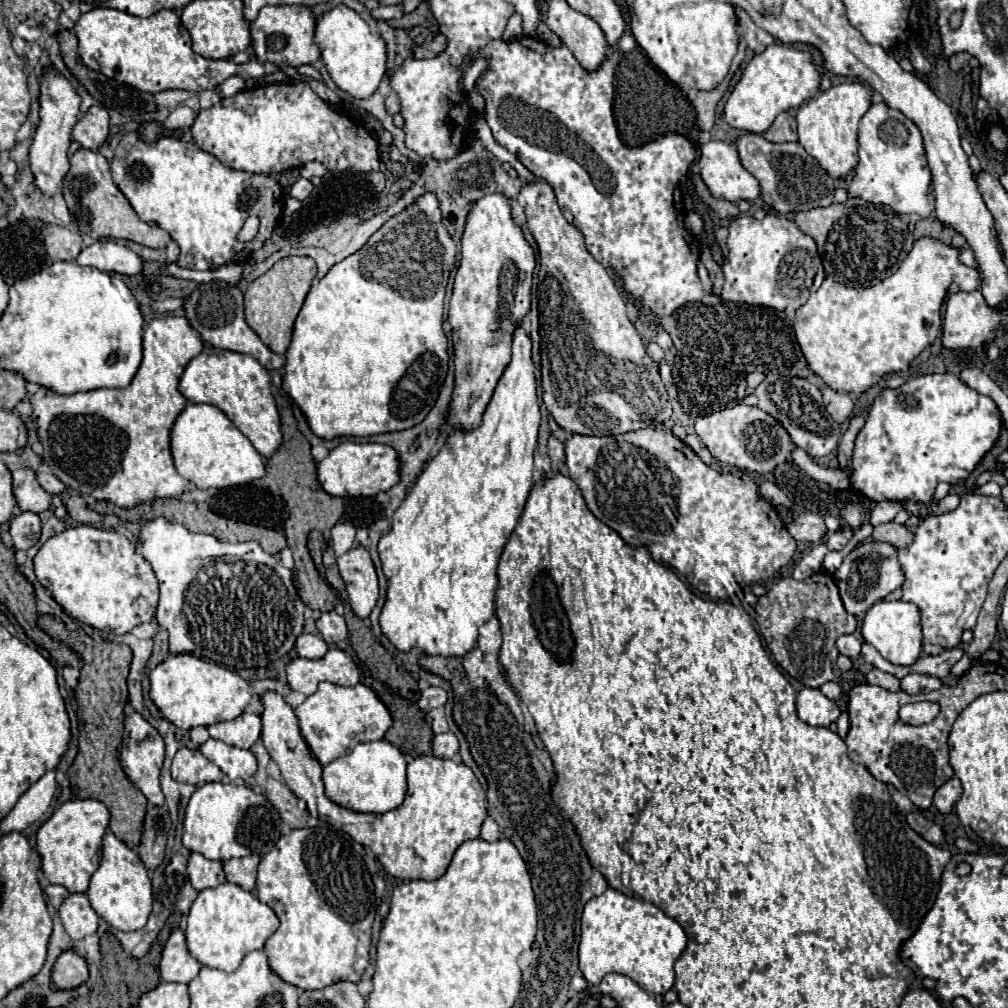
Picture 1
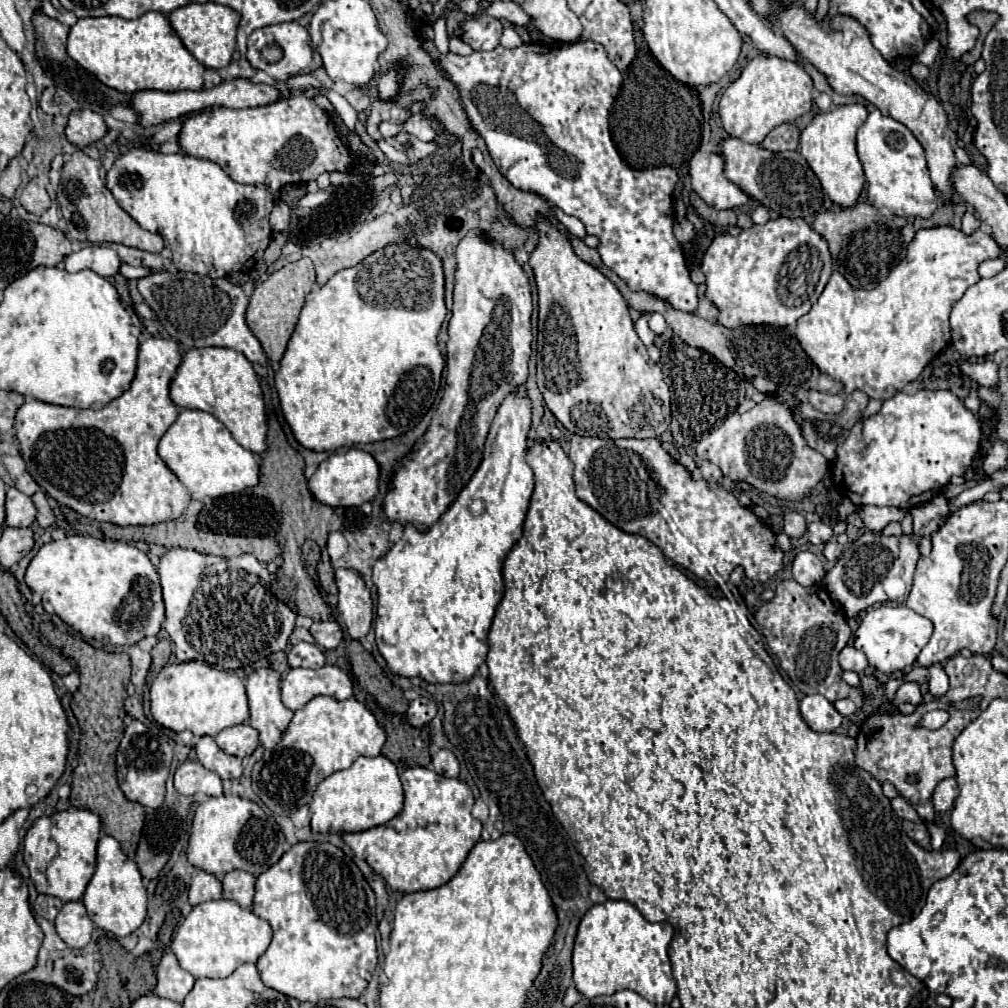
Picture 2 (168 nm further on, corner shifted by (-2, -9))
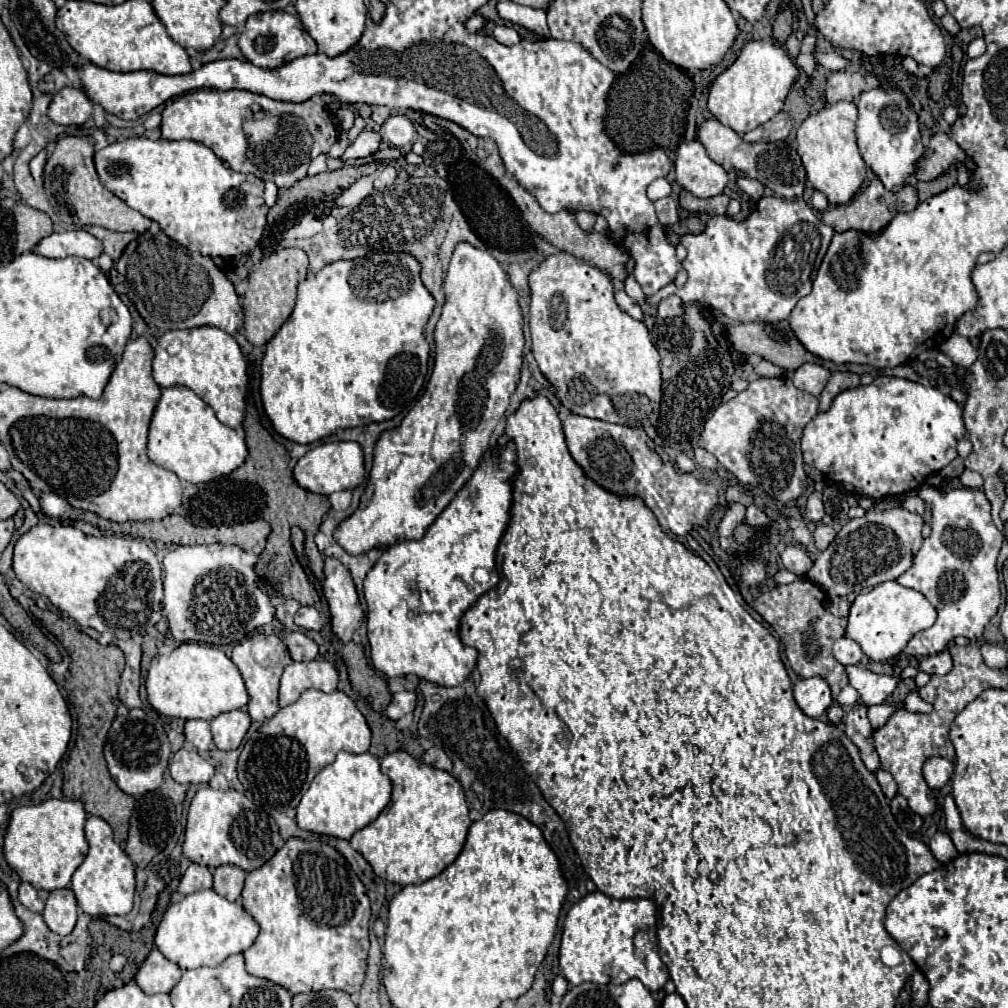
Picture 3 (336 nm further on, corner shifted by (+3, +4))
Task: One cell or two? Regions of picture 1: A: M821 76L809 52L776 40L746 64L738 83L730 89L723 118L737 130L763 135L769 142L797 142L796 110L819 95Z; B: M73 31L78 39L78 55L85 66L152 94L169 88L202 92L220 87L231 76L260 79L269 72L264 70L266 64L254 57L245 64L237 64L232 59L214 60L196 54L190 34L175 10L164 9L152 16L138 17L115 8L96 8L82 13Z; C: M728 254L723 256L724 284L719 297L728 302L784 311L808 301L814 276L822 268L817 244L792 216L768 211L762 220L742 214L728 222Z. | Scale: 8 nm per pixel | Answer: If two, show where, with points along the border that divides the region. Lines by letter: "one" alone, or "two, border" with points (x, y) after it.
A: two, border (795, 110), (782, 111), (763, 134)
B: one
C: one

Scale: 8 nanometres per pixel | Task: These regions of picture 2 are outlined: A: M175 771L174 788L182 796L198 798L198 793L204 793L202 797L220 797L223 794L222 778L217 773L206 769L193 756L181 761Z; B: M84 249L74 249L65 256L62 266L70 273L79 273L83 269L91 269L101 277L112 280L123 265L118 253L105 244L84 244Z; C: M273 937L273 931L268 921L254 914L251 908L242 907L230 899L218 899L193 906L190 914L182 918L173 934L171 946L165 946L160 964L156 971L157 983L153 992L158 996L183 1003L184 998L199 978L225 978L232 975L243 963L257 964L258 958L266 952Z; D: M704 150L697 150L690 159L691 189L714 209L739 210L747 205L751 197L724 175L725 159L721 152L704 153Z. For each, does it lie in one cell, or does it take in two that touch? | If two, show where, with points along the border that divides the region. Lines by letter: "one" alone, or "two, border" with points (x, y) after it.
A: one
B: one
C: two, border (171, 946), (177, 962), (195, 979)
D: one

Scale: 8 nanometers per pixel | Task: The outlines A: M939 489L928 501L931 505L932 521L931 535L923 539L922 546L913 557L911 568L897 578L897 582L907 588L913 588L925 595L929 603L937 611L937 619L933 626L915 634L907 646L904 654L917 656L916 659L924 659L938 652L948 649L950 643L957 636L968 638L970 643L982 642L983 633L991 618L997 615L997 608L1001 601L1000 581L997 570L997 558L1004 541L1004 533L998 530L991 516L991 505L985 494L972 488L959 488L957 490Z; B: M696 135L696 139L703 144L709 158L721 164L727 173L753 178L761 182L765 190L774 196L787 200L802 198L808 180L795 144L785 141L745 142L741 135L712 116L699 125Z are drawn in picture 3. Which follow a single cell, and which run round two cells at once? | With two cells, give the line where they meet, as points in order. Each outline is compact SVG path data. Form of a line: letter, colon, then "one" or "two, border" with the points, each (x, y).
A: one
B: one

